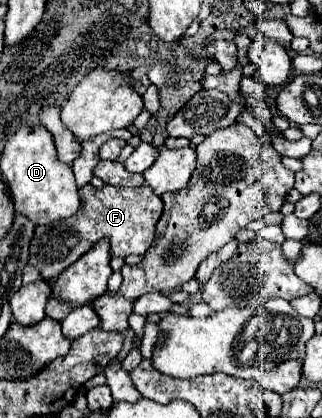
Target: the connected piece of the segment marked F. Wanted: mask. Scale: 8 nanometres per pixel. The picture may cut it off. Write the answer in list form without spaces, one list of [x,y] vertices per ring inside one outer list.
[[[87,184],[79,190],[81,206],[77,214],[71,218],[37,226],[31,246],[29,246],[29,264],[35,266],[47,282],[55,280],[63,270],[67,270],[73,262],[77,262],[89,248],[93,248],[99,240],[111,240],[111,258],[125,258],[131,254],[143,256],[155,236],[155,224],[163,212],[163,200],[151,192],[149,186],[139,188],[115,188],[105,186],[97,190]]]

